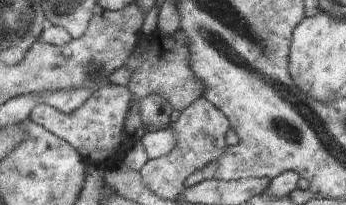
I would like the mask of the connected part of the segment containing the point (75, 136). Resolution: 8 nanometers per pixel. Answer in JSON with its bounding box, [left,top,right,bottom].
[29,85,132,169]

